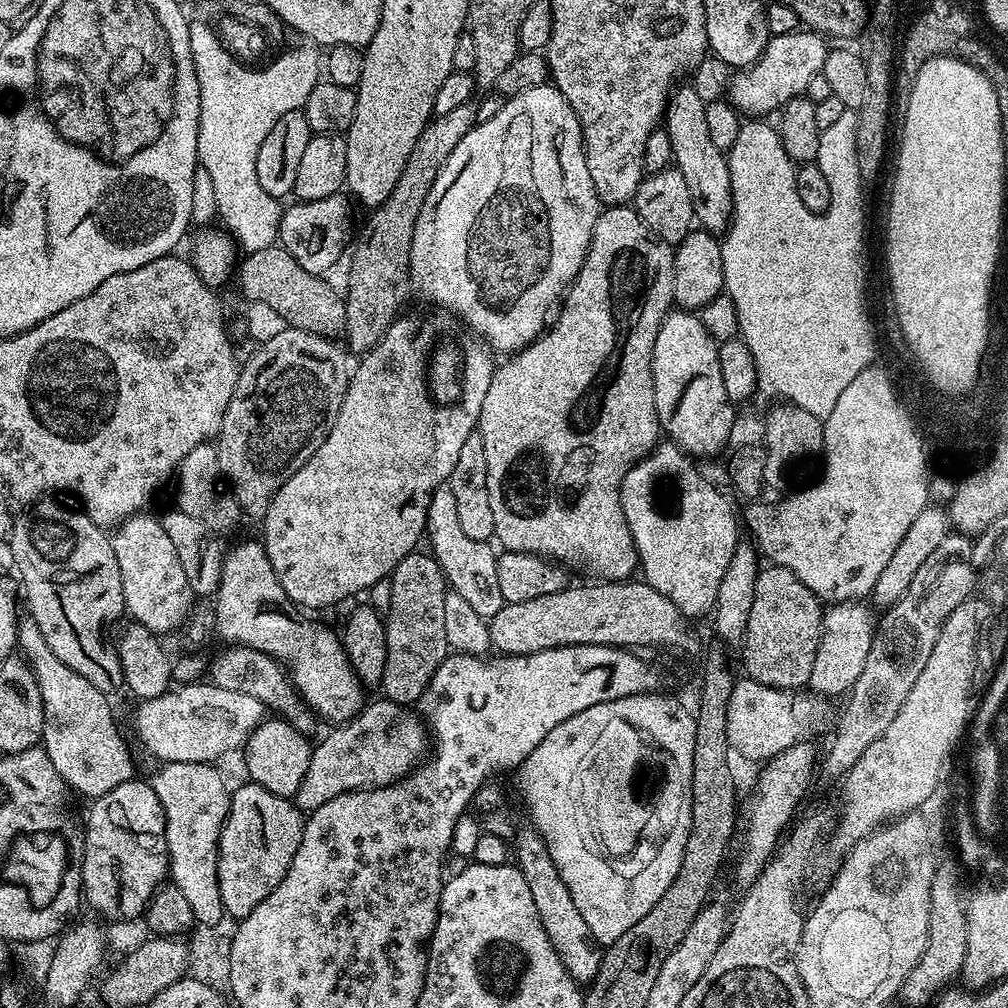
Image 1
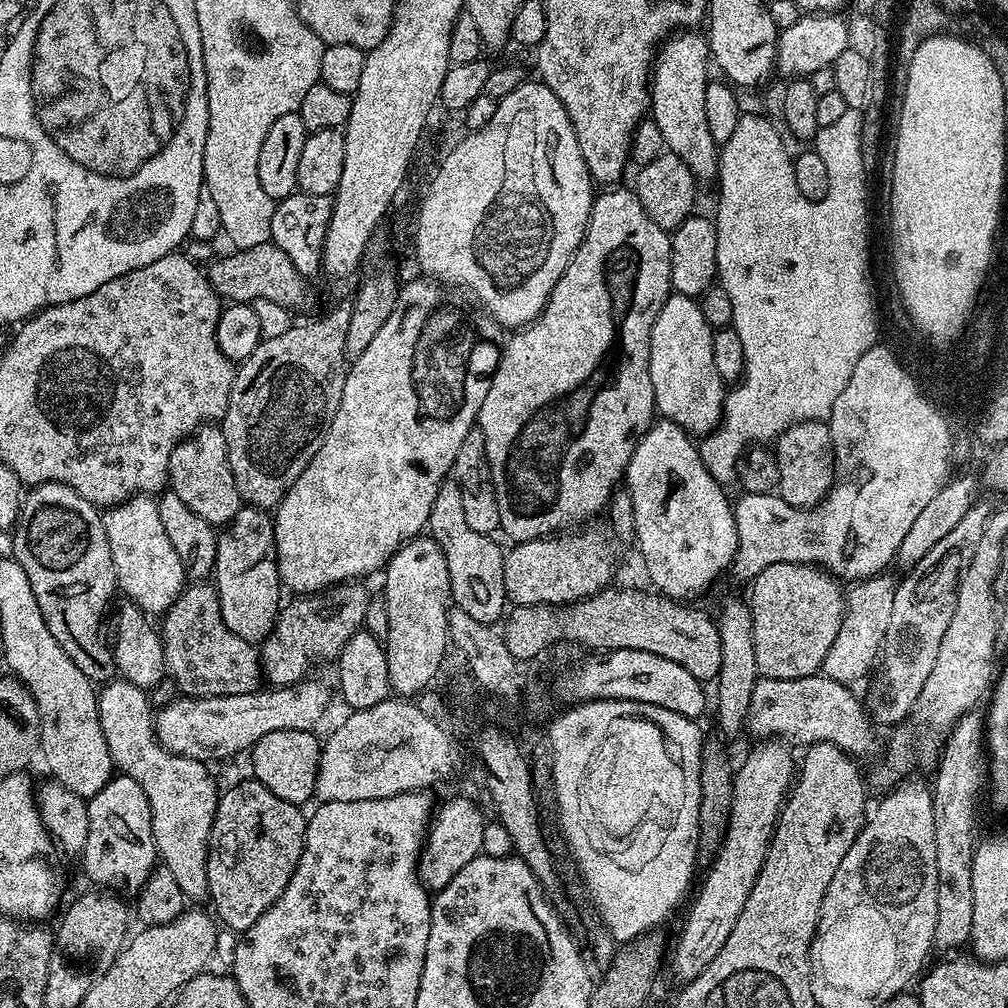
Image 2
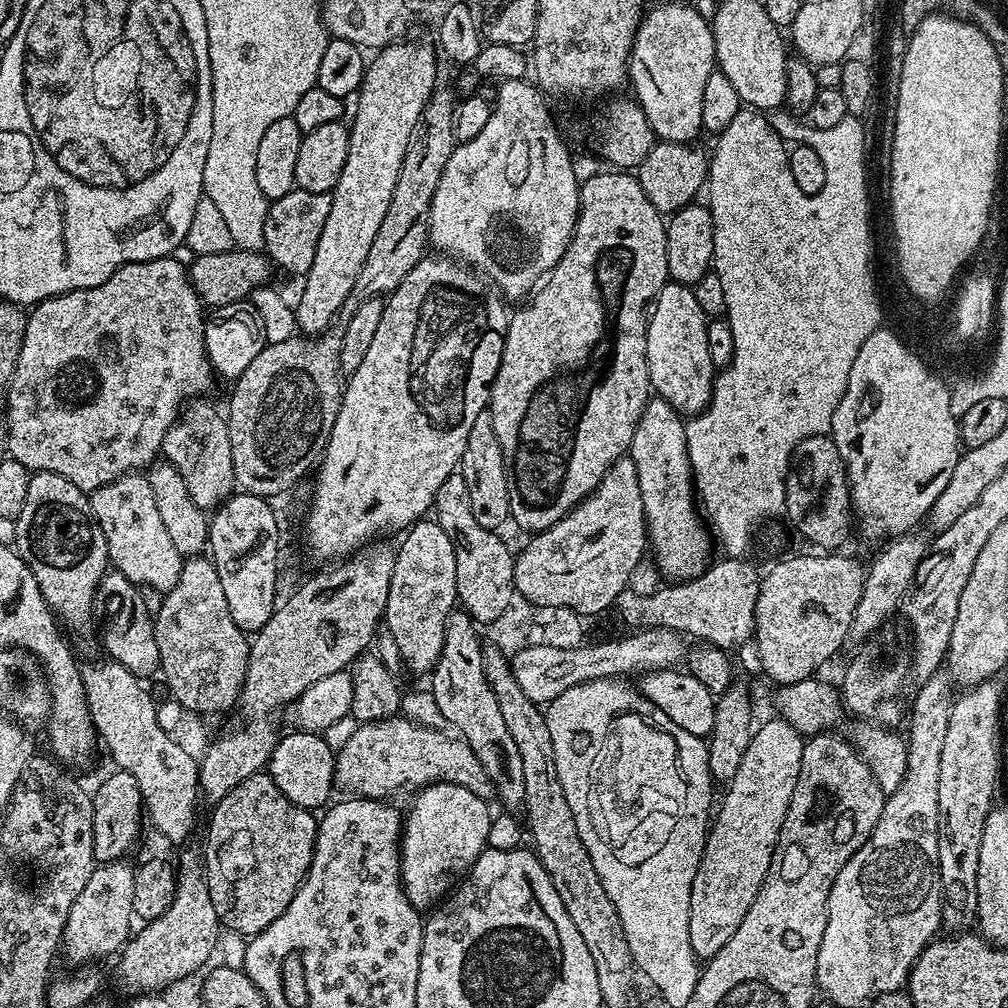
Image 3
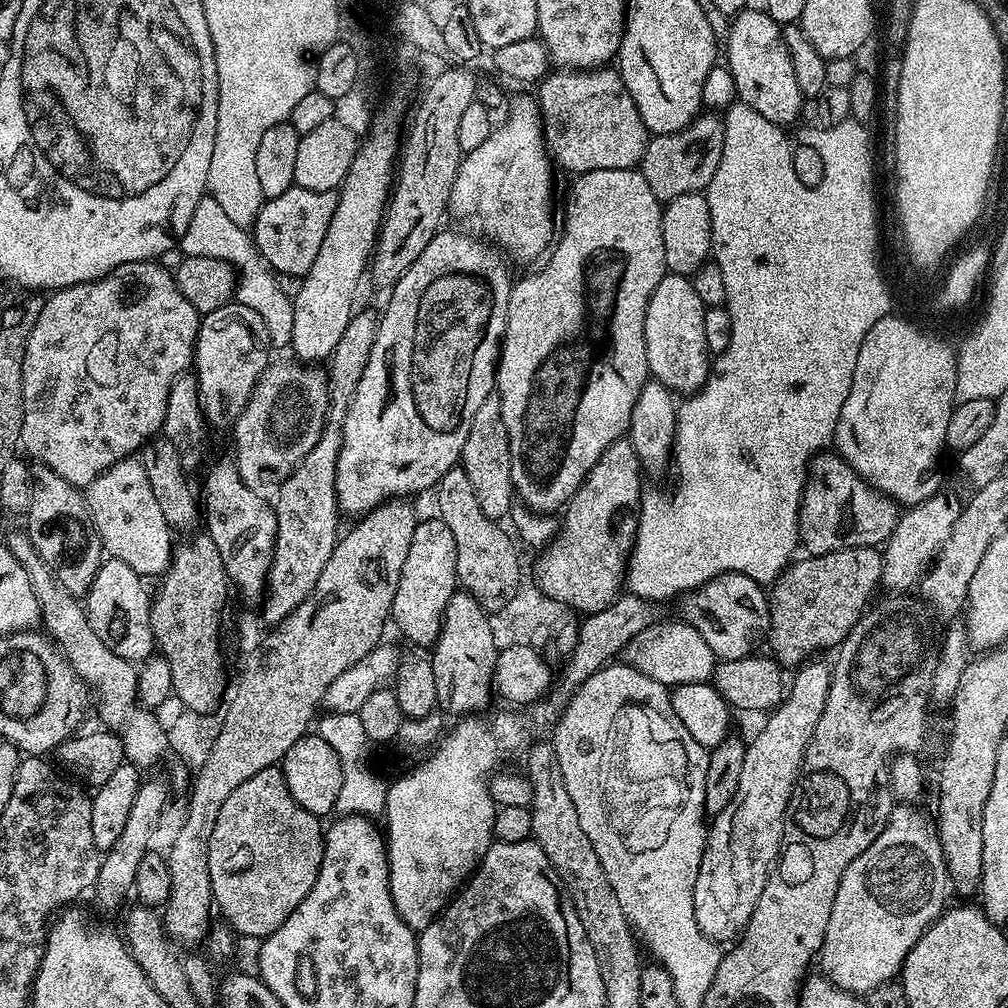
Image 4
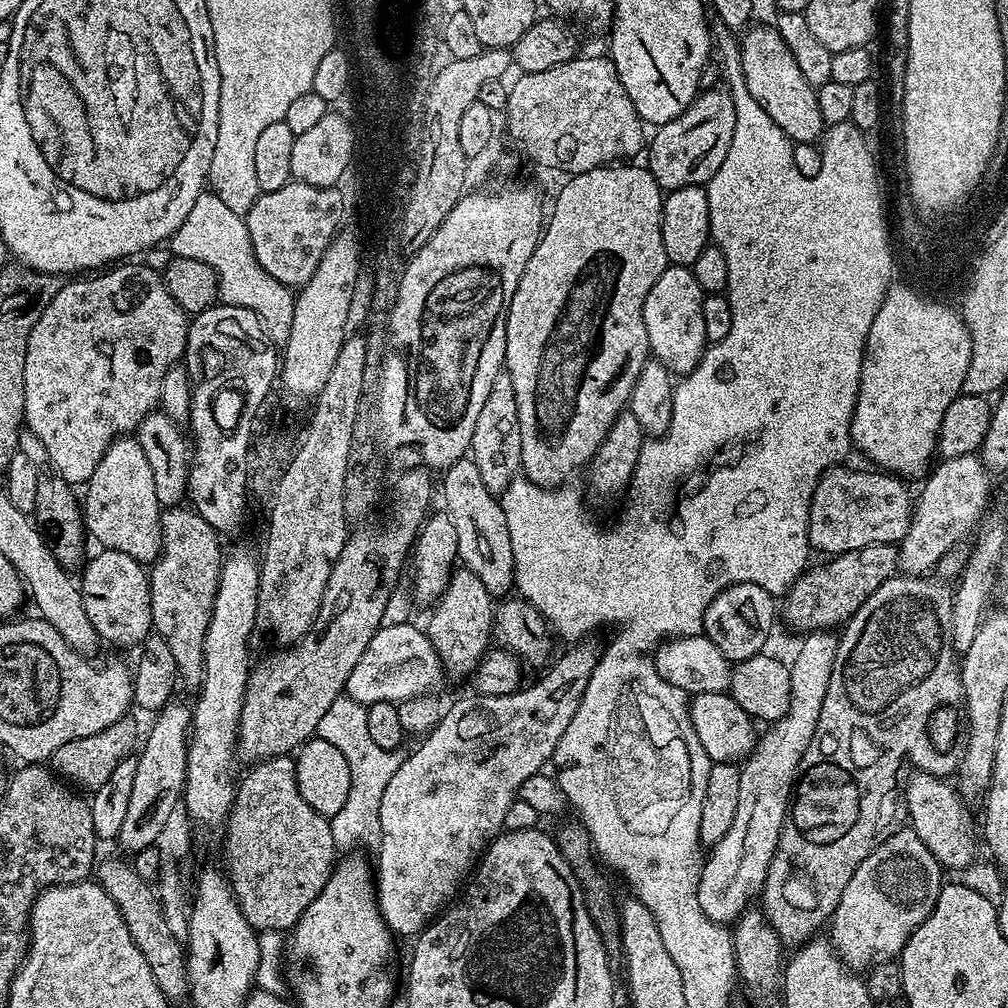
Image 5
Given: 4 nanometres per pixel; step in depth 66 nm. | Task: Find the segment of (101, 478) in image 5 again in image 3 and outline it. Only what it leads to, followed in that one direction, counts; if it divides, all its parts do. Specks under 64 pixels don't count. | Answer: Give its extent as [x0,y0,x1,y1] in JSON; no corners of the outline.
[91,474,185,594]

